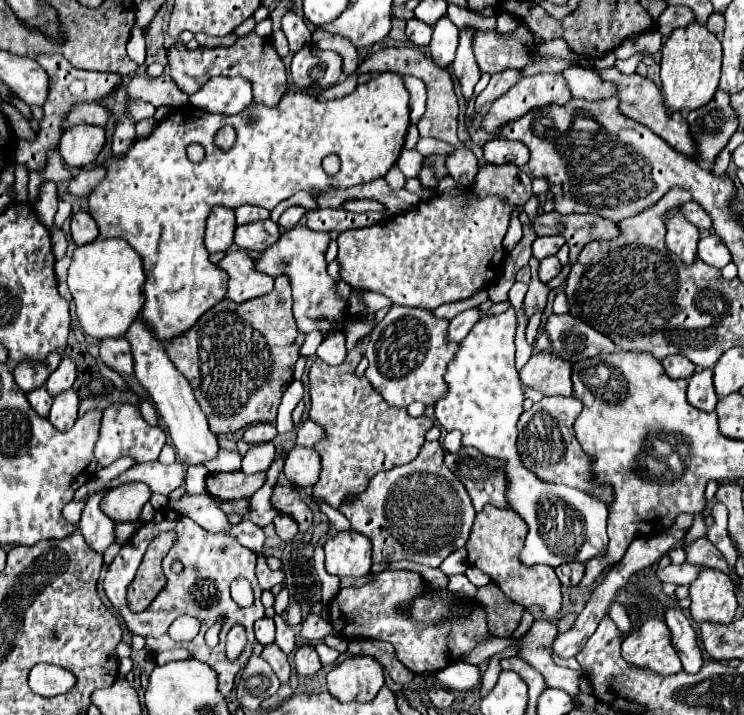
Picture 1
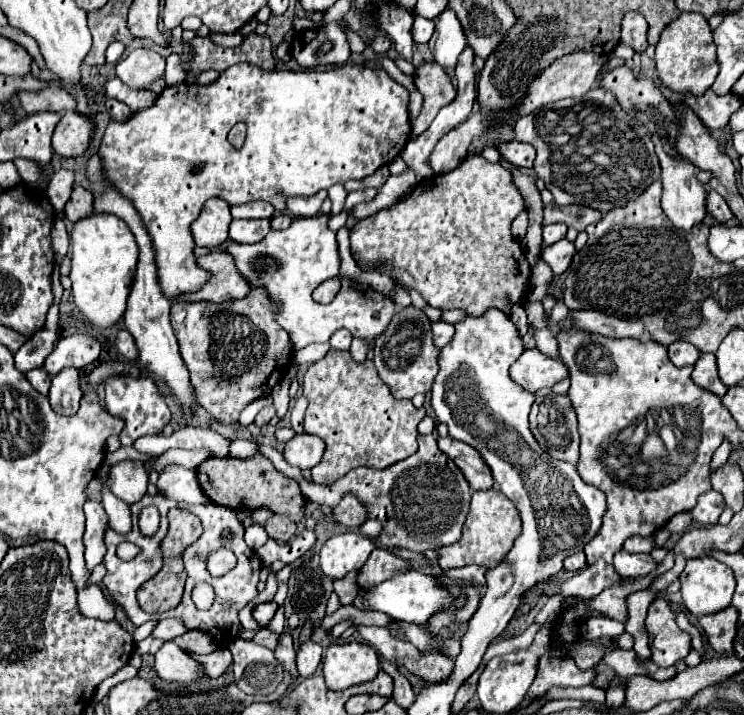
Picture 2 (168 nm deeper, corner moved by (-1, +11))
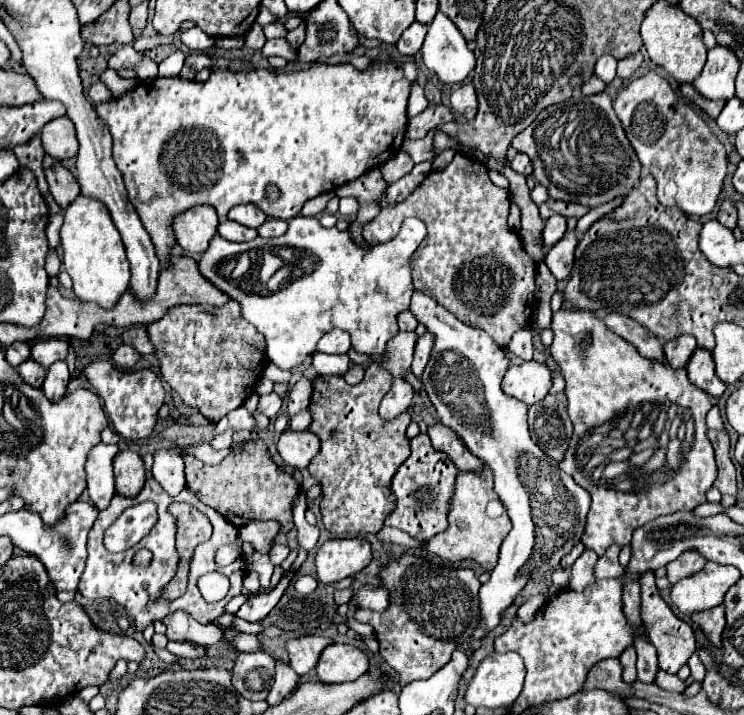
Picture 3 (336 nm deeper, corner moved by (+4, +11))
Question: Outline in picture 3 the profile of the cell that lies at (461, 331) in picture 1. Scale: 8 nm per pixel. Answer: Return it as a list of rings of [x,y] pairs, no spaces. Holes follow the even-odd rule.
[[[423,333],[415,345],[415,359],[413,359],[413,375],[415,377],[421,377],[427,361],[429,361],[429,355],[431,355],[431,345],[435,345],[435,339],[431,337],[431,333]]]

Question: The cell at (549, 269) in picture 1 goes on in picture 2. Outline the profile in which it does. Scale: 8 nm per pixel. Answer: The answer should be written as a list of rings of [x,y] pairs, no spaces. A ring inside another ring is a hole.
[[[562,239],[562,241],[558,241],[558,243],[542,249],[542,257],[550,265],[550,269],[554,271],[554,275],[562,275],[570,267],[574,253],[576,253],[574,243],[570,243],[568,239]]]

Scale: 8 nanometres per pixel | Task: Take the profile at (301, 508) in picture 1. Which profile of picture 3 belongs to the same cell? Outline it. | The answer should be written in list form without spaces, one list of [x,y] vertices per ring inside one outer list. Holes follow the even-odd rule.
[[[251,439],[241,453],[229,453],[219,465],[205,465],[193,455],[185,455],[183,461],[187,487],[199,497],[199,501],[213,507],[233,525],[241,525],[251,519],[277,519],[283,533],[291,531],[291,505],[299,493],[299,483],[273,463],[267,445],[261,439]]]

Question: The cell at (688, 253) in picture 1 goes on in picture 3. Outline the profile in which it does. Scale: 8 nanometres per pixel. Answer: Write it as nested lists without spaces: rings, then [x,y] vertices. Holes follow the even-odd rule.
[[[653,71],[621,87],[613,107],[623,123],[627,139],[637,151],[643,171],[655,177],[659,185],[657,197],[661,205],[677,207],[691,219],[711,213],[727,173],[727,155],[707,123]]]

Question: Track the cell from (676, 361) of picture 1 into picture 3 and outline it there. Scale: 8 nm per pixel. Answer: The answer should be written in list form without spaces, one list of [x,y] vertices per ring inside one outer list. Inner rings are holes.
[[[681,335],[675,341],[667,341],[663,351],[665,351],[665,359],[667,359],[669,367],[673,367],[673,369],[685,367],[689,357],[693,355],[695,347],[697,345],[695,345],[695,337],[693,335]]]

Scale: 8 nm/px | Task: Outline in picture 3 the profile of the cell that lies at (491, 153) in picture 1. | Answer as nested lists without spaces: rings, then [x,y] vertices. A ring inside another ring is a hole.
[[[515,153],[515,157],[511,159],[511,169],[527,177],[527,175],[533,171],[533,169],[531,169],[531,159],[529,159],[525,153]]]

